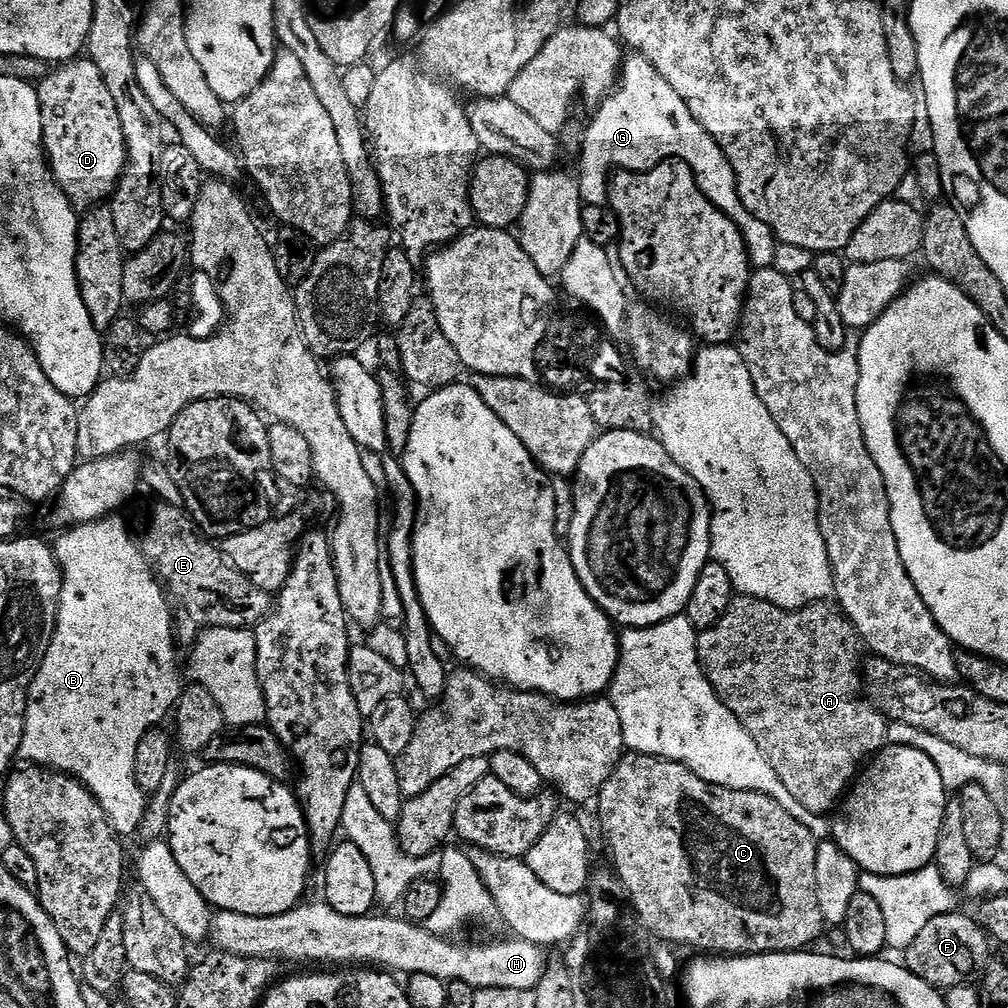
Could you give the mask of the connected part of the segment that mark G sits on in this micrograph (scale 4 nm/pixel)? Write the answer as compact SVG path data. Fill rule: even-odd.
M632 54L623 61L619 70L619 77L614 87L602 100L600 100L596 113L592 116L592 121L588 124L588 129L584 132L584 145L580 148L580 199L585 205L604 206L608 204L608 186L606 181L609 179L612 166L625 164L631 168L644 168L650 158L656 161L656 156L667 153L674 155L681 163L691 168L695 176L699 190L720 212L724 212L734 221L736 228L743 235L744 244L747 246L749 263L755 268L770 268L774 265L775 250L778 241L765 223L760 219L754 218L744 203L741 202L737 194L736 175L733 167L730 166L724 151L717 146L711 136L705 134L696 119L688 113L688 107L679 94L672 89L670 82L658 74L658 70L645 56Z

